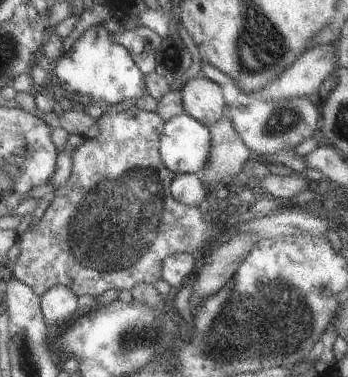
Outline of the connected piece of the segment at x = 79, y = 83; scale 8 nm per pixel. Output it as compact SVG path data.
M103 24L89 26L79 34L73 46L57 60L55 78L65 92L103 96L115 104L147 96L145 74L137 70L129 50L123 44L113 42L111 36L113 34Z

